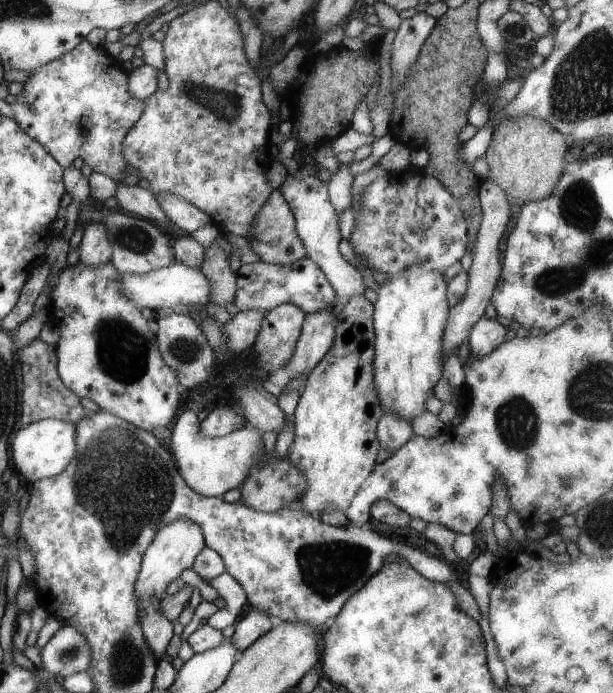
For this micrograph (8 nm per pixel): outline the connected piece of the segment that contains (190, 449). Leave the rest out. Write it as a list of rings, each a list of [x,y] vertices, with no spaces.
[[[183,412],[173,426],[171,434],[171,456],[183,482],[193,492],[204,497],[220,497],[224,492],[239,486],[248,470],[256,461],[258,454],[263,454],[261,432],[247,424],[222,437],[203,437],[199,432],[200,422],[195,412]]]

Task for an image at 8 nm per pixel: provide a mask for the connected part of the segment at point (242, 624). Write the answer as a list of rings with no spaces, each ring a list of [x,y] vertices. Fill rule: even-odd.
[[[255,607],[247,610],[247,614],[240,621],[234,623],[234,632],[225,638],[228,643],[236,646],[240,653],[245,650],[256,638],[265,634],[276,623],[281,622],[277,617],[270,617]]]

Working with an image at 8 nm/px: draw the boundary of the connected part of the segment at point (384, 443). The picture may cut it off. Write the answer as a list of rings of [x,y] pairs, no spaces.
[[[383,413],[375,427],[379,446],[389,454],[394,453],[412,435],[411,425],[393,413]]]

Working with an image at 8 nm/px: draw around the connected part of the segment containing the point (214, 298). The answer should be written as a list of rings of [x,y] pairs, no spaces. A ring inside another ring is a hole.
[[[219,247],[204,248],[200,271],[210,282],[209,303],[224,308],[232,302],[235,294],[236,275],[228,264],[228,255]]]

